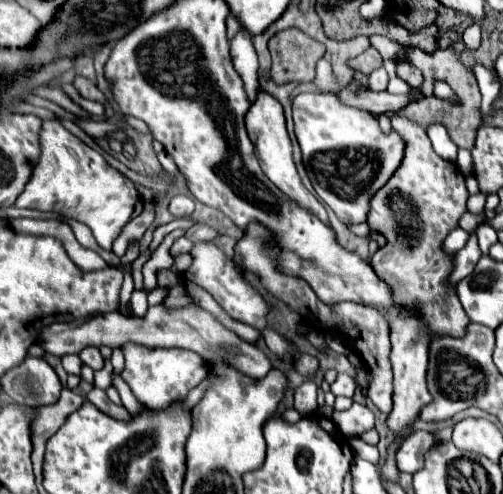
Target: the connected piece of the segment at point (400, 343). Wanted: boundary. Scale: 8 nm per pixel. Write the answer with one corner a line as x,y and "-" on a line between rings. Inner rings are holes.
401,116
391,118
391,127
396,130
406,141
406,154
400,168
394,172
394,176
380,188
372,200
368,210
368,228
382,234
386,238
386,246
380,246
376,254
370,260
372,270
376,276
380,276
388,286
392,288
394,306
388,310
388,326
390,326
390,342
392,342
392,354
390,362
394,368
394,410
388,416
388,426
396,432
402,432
412,426
414,420
418,420
418,412
422,406
432,402
432,396
426,386
426,370
428,370
428,352
434,336
452,336
462,338
466,332
470,318
466,316
458,296
456,286
448,284
448,272
452,272
452,260
454,256
446,254
442,248
442,242
450,230
458,226
460,216
466,212
466,200
468,190
464,184
464,176
460,174
458,166
452,162
442,160
436,156
432,148
427,131
417,123
-
400,308
412,308
408,316
400,316

